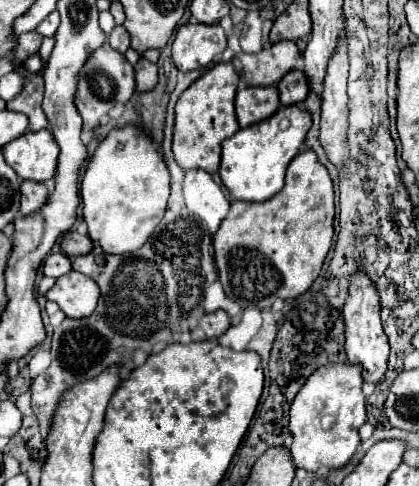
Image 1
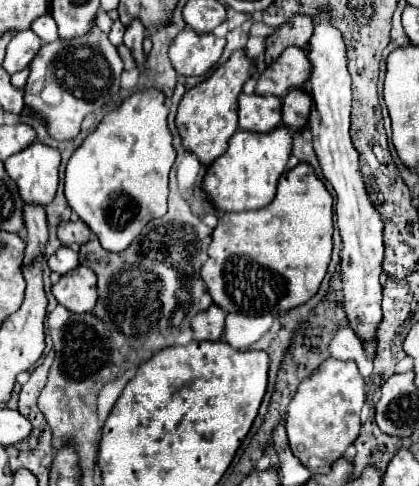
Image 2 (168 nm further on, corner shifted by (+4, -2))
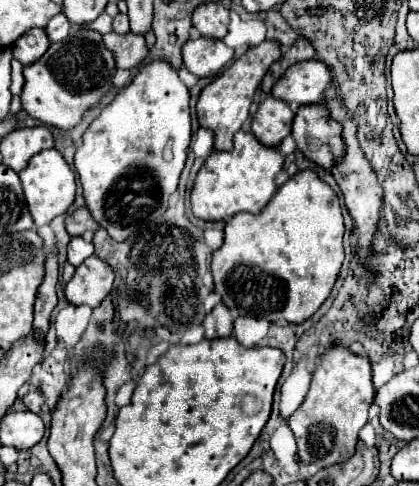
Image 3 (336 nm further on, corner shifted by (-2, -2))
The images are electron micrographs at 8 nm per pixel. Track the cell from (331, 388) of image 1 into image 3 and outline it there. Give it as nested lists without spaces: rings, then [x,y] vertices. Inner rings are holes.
[[[332,345],[324,351],[314,369],[310,391],[304,403],[290,415],[288,425],[298,443],[298,457],[304,463],[328,467],[348,461],[358,443],[358,431],[368,421],[368,407],[374,399],[374,385],[366,355],[356,355],[344,345]]]

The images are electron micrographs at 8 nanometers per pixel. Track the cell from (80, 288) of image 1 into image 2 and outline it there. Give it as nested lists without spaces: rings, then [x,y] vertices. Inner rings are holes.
[[[78,265],[74,271],[62,275],[56,285],[52,285],[52,295],[62,307],[72,313],[92,311],[98,299],[94,271],[84,265]]]

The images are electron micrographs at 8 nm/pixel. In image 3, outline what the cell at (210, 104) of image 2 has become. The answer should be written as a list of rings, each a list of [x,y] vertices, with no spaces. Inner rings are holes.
[[[264,41],[256,47],[250,47],[240,59],[236,59],[220,77],[216,77],[210,85],[202,89],[202,95],[198,99],[196,111],[198,111],[198,121],[202,127],[208,127],[214,131],[216,143],[214,147],[218,151],[230,151],[232,149],[232,137],[236,131],[240,131],[242,123],[248,117],[252,97],[262,81],[262,77],[268,73],[270,65],[278,61],[282,55],[280,43],[278,41]]]

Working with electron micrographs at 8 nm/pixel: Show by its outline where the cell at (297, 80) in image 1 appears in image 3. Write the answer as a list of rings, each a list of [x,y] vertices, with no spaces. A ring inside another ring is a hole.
[[[302,105],[294,117],[292,137],[302,155],[326,171],[346,155],[342,129],[330,119],[324,105]]]

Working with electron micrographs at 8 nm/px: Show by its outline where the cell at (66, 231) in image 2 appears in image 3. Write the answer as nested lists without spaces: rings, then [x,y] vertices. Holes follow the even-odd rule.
[[[80,207],[72,215],[66,217],[66,229],[74,237],[74,235],[84,235],[86,231],[96,231],[98,223],[92,219],[92,215],[86,207]]]

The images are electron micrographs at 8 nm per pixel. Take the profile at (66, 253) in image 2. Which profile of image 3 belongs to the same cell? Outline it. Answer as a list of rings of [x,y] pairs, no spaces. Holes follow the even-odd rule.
[[[72,237],[70,239],[70,243],[68,243],[68,261],[74,267],[84,263],[92,255],[94,255],[94,245],[90,241],[86,241],[84,237]]]

